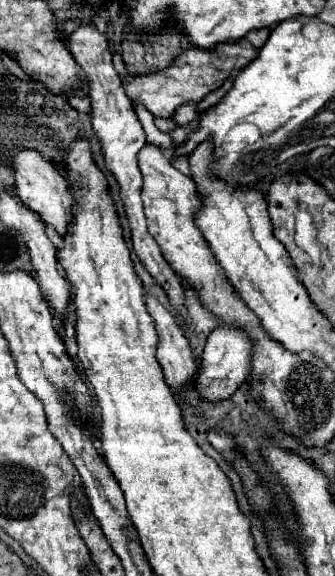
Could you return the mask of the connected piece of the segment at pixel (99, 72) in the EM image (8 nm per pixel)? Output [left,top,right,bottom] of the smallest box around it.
[68,24,188,324]

